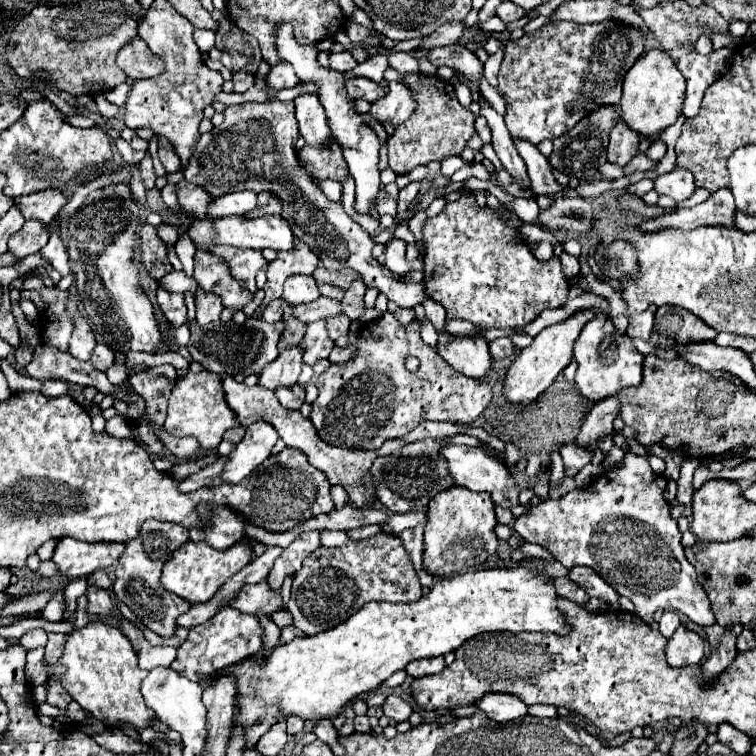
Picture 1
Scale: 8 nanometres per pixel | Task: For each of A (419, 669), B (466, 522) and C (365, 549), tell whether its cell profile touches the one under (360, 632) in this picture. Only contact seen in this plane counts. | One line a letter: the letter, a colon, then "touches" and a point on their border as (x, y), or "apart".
A: touches (423, 658)
B: touches (452, 575)
C: touches (361, 608)

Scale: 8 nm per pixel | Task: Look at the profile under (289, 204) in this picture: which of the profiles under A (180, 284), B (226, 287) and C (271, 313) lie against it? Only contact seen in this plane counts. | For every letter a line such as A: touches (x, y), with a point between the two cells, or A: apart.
A: apart
B: apart
C: apart

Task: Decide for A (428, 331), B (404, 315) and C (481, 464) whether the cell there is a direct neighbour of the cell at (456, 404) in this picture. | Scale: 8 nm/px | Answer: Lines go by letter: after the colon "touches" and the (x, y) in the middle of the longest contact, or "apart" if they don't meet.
A: touches (422, 338)
B: touches (399, 320)
C: apart

